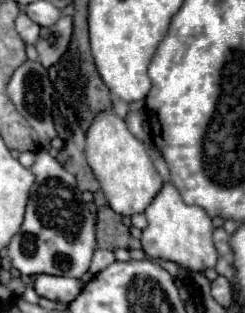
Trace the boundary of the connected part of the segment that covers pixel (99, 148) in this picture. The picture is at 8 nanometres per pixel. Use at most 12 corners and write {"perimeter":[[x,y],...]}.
{"perimeter":[[100,112],[86,160],[110,208],[142,214],[164,186],[146,146]]}

